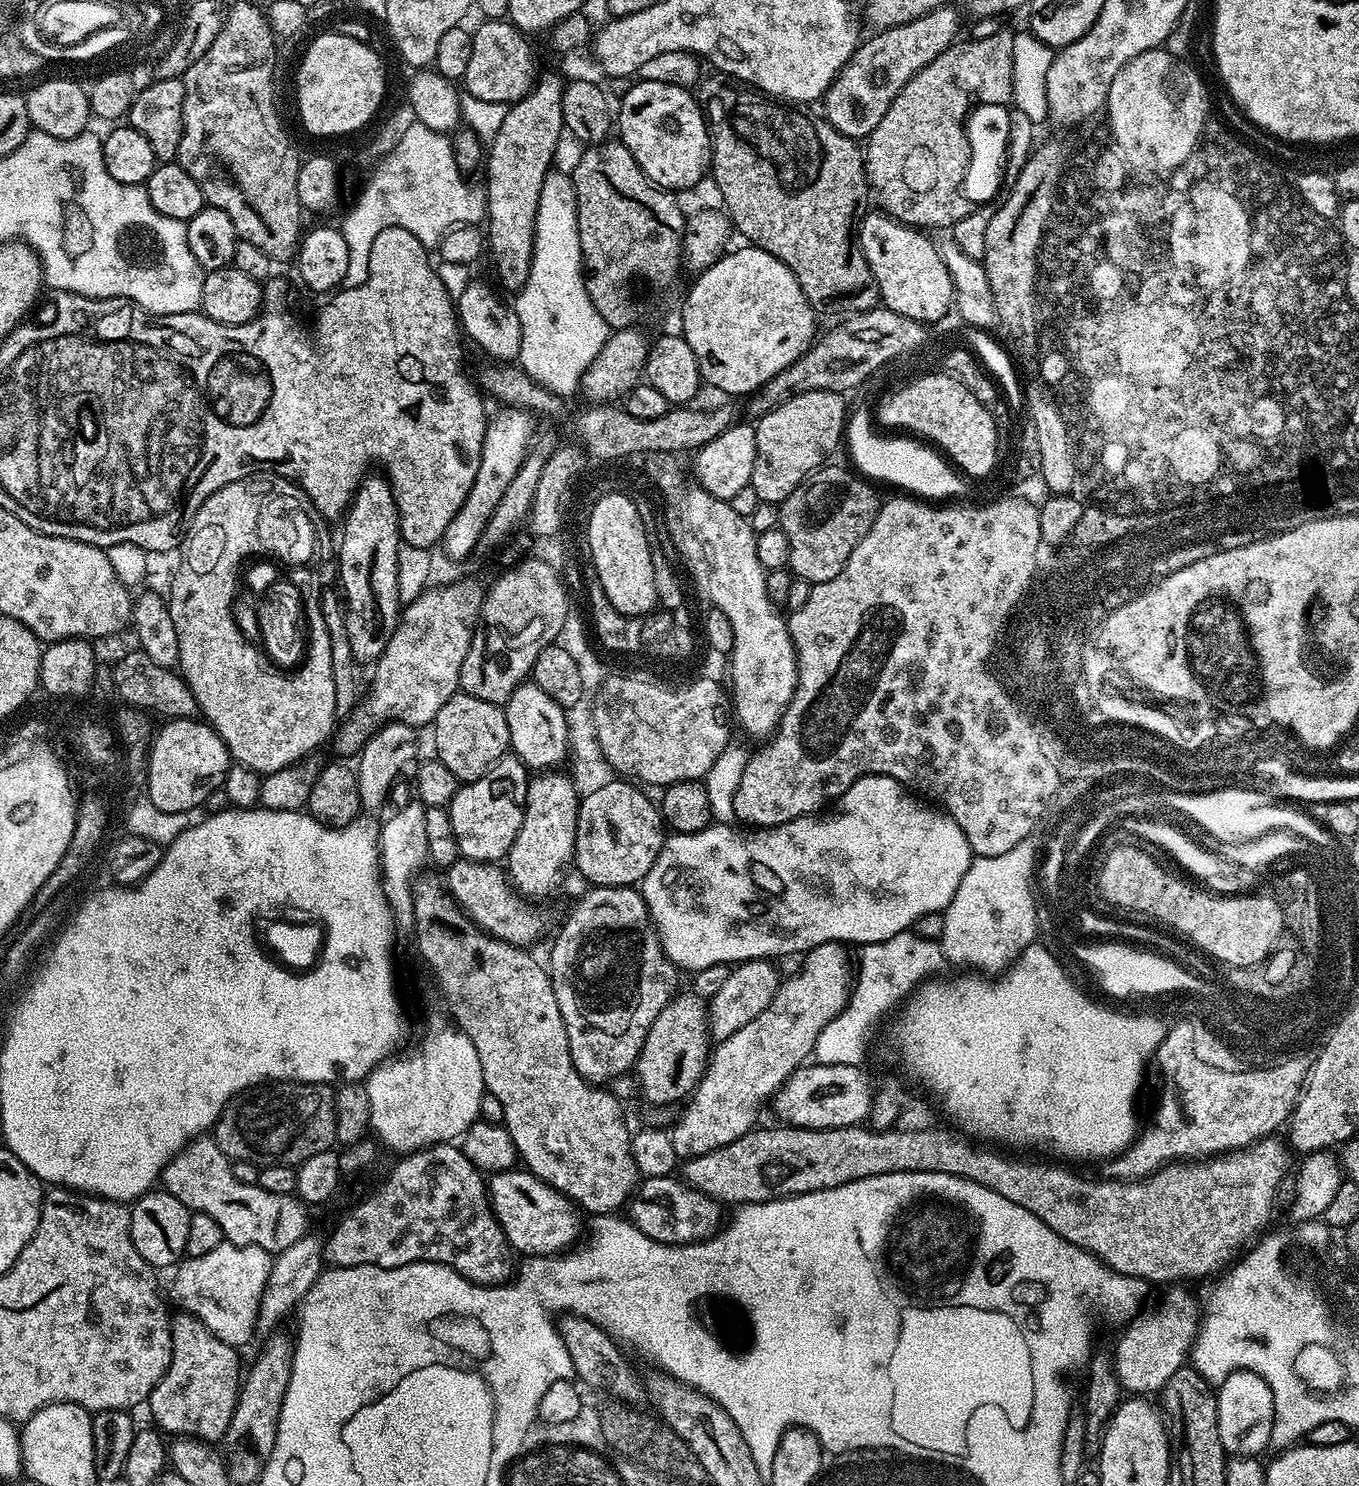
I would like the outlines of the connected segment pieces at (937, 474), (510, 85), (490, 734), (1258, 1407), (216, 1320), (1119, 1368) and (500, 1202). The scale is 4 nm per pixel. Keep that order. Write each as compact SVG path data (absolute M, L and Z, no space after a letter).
M864 408L858 409L853 416L851 413L846 420L846 448L848 444L852 451L851 463L865 477L873 481L885 480L888 484L897 484L900 487L897 489L920 498L962 495L965 477L939 451L933 450L927 443L912 440L891 440L888 436L879 436L872 429L872 420Z
M507 19L484 20L480 29L472 32L472 45L470 46L470 62L466 65L466 74L462 81L465 93L474 98L482 98L482 102L494 102L495 104L513 105L518 100L524 99L533 84L538 79L536 72L536 56L528 45L529 37L521 32L515 24Z
M457 691L446 706L438 710L431 725L432 740L436 743L435 759L454 774L454 778L466 784L473 784L503 758L510 748L510 730L506 726L506 714L499 704L482 702L482 698L467 696Z
M1235 1372L1226 1377L1221 1384L1218 1385L1216 1392L1216 1409L1218 1410L1218 1438L1222 1438L1222 1446L1225 1453L1229 1457L1259 1457L1259 1452L1269 1451L1272 1442L1272 1427L1274 1426L1274 1398L1270 1394L1270 1388L1266 1386L1264 1379L1253 1372Z
M227 1242L219 1244L210 1254L188 1256L175 1269L176 1277L172 1280L172 1296L181 1304L183 1311L189 1316L201 1321L222 1342L233 1346L241 1346L252 1336L252 1331L258 1328L260 1318L259 1304L263 1288L270 1278L273 1263L273 1253L262 1250L258 1246L240 1248L237 1244Z
M1180 1292L1170 1293L1161 1302L1157 1312L1152 1312L1149 1316L1144 1315L1137 1315L1136 1319L1119 1333L1120 1341L1116 1344L1116 1352L1114 1351L1116 1377L1121 1389L1128 1394L1159 1393L1169 1378L1178 1369L1185 1367L1198 1327L1197 1309L1195 1312L1191 1302L1184 1300Z
M516 1171L497 1172L488 1184L492 1209L500 1219L509 1244L517 1253L529 1252L532 1258L548 1258L568 1250L563 1248L570 1247L580 1236L581 1209L531 1172Z

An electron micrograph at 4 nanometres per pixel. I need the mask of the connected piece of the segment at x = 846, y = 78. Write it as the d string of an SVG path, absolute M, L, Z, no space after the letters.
M950 6L936 8L926 16L920 16L909 24L877 31L868 41L861 43L853 56L844 63L842 71L822 97L822 115L829 124L842 134L853 138L867 138L882 122L882 114L894 102L896 95L910 82L919 68L925 68L942 50L946 50L957 39L960 24Z

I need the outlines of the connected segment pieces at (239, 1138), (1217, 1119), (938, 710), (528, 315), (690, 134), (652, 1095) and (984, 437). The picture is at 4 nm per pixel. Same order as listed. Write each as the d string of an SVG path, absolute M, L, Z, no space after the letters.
M276 1082L259 1090L249 1090L224 1108L216 1122L214 1139L228 1159L250 1162L257 1166L266 1164L291 1164L299 1166L314 1154L329 1151L336 1144L336 1094L326 1084L297 1084Z
M1177 1019L1165 1031L1164 1040L1154 1057L1155 1063L1160 1063L1160 1072L1164 1075L1164 1093L1161 1094L1160 1105L1156 1108L1156 1124L1150 1125L1145 1132L1143 1129L1132 1141L1132 1145L1111 1161L1113 1177L1121 1180L1140 1180L1169 1162L1180 1162L1185 1158L1207 1158L1230 1152L1234 1148L1246 1148L1255 1140L1271 1137L1275 1128L1283 1129L1289 1123L1304 1081L1308 1078L1308 1060L1303 1064L1233 1070L1200 1064L1200 1060L1196 1060L1192 1053L1192 1028Z
M908 494L896 495L900 496L893 500L885 499L881 503L880 512L868 533L858 542L858 546L854 546L842 574L838 574L838 578L830 578L830 582L813 584L806 603L787 617L788 633L796 651L796 689L776 731L765 743L769 744L749 755L738 794L734 794L736 820L745 820L748 826L756 828L775 828L799 816L819 813L851 784L855 784L858 778L889 776L913 793L939 805L954 818L954 822L958 822L973 853L984 856L984 810L990 810L990 806L1000 806L1000 802L1008 800L1008 796L1016 796L1016 792L1026 792L1026 788L1034 784L1030 782L1032 774L1038 772L1036 760L1040 760L1040 766L1046 766L1042 768L1044 772L1050 772L1048 764L1044 764L1044 756L1040 756L1040 748L1036 748L1035 725L1018 718L1008 696L1000 692L1002 686L996 686L994 680L987 679L984 672L984 656L988 656L988 648L992 648L992 640L996 640L996 632L1000 632L1000 624L1004 624L1008 608L1012 608L1012 603L1019 599L1020 592L1028 582L1032 573L1033 553L1040 553L1040 510L1035 503L1032 505L1020 496L1008 496L1005 500L984 504L981 508L931 508L928 505L931 503L923 499Z
M551 169L543 179L542 194L538 197L536 223L533 230L532 265L529 277L515 295L513 308L517 312L522 329L521 350L518 364L531 380L537 380L543 388L561 397L567 398L580 387L582 374L598 358L598 350L608 341L610 329L608 323L594 310L590 294L584 285L584 255L578 238L578 210L576 209L576 191L569 173Z
M637 79L633 89L618 100L618 106L620 106L620 116L618 112L619 143L626 145L648 179L656 187L665 190L692 188L703 176L707 177L710 172L712 138L708 134L708 122L697 97L693 93L692 97L688 92L691 91L679 84Z
M699 994L692 996L673 995L668 1005L654 1018L654 1026L646 1034L646 1042L642 1046L640 1056L636 1059L634 1069L635 1079L638 1081L639 1089L644 1090L644 1096L652 1103L652 1106L672 1106L675 1100L691 1097L696 1090L696 1085L704 1077L704 1071L708 1068L710 1059L710 1008L705 997Z
M937 370L933 376L920 376L917 380L910 381L905 388L890 393L880 404L880 420L888 428L909 428L910 431L917 432L912 434L935 445L965 477L988 476L996 464L998 439L989 405L978 402L978 398L974 398L974 394L970 394L970 390L962 386L962 382L943 371Z

